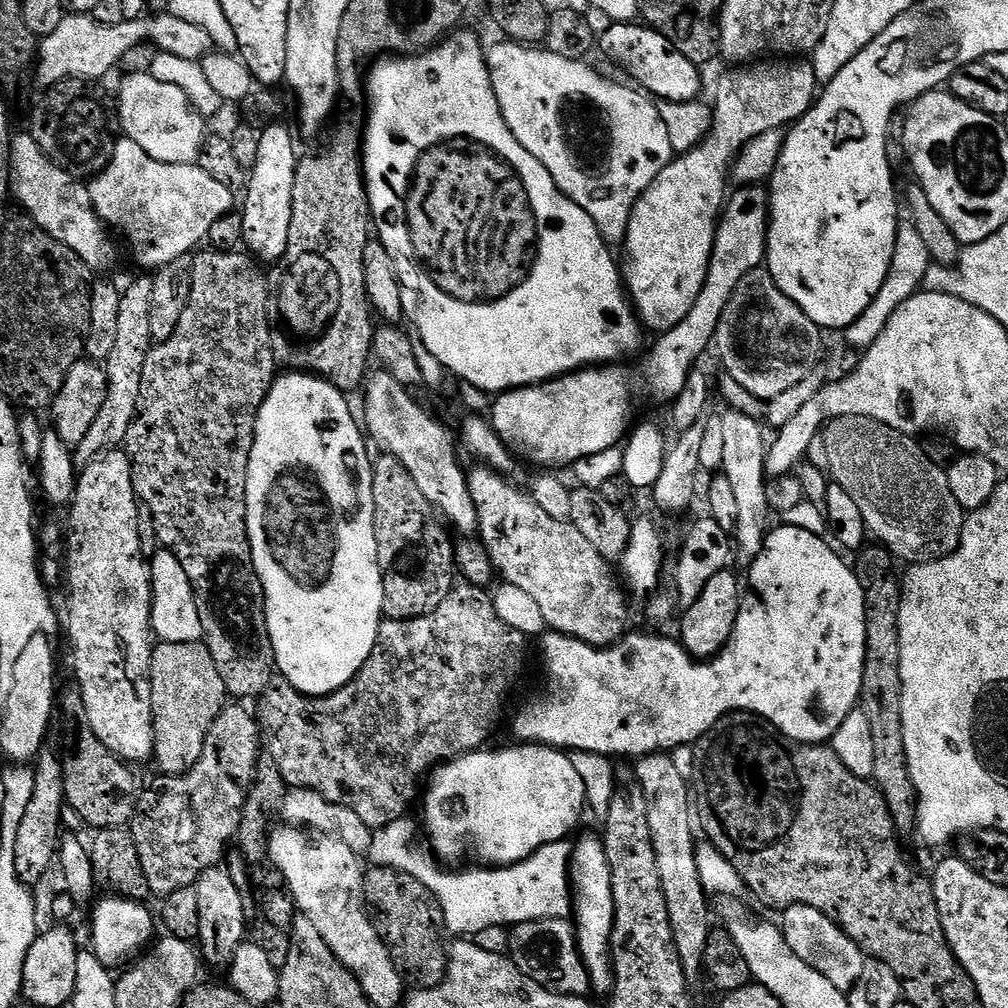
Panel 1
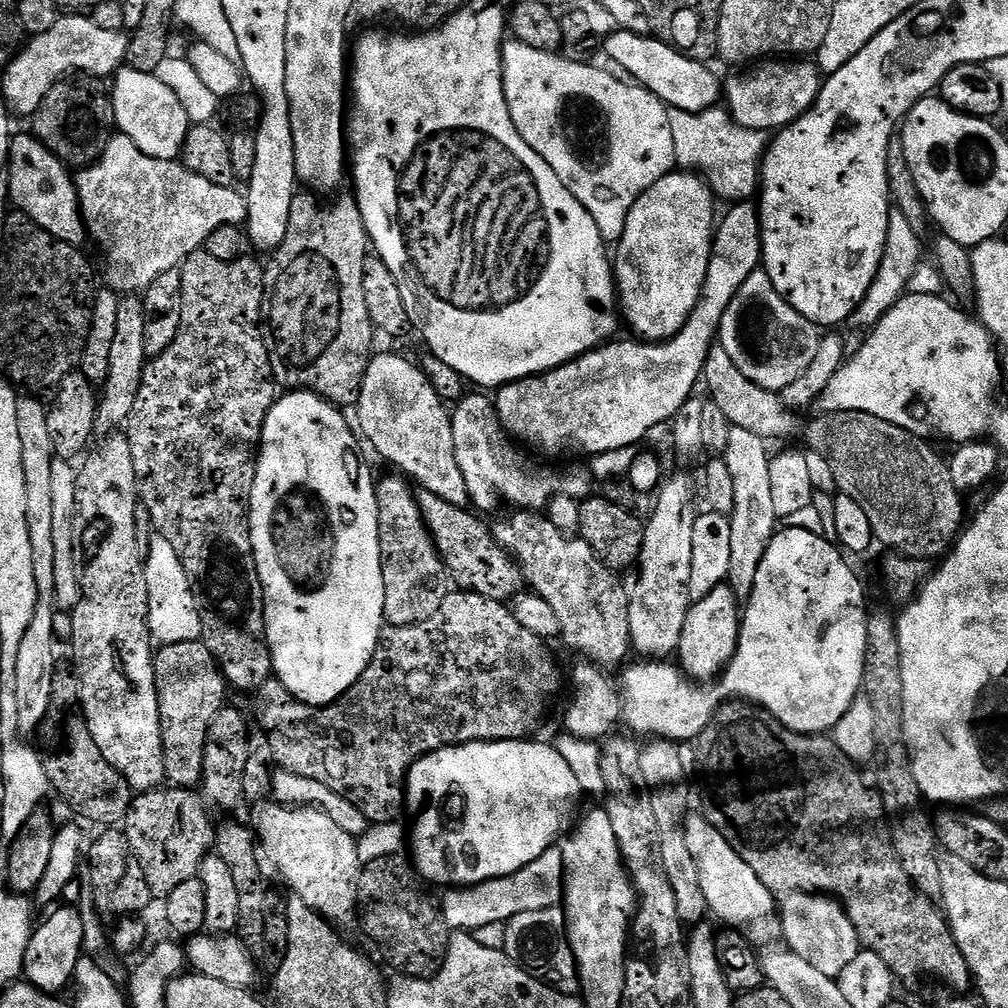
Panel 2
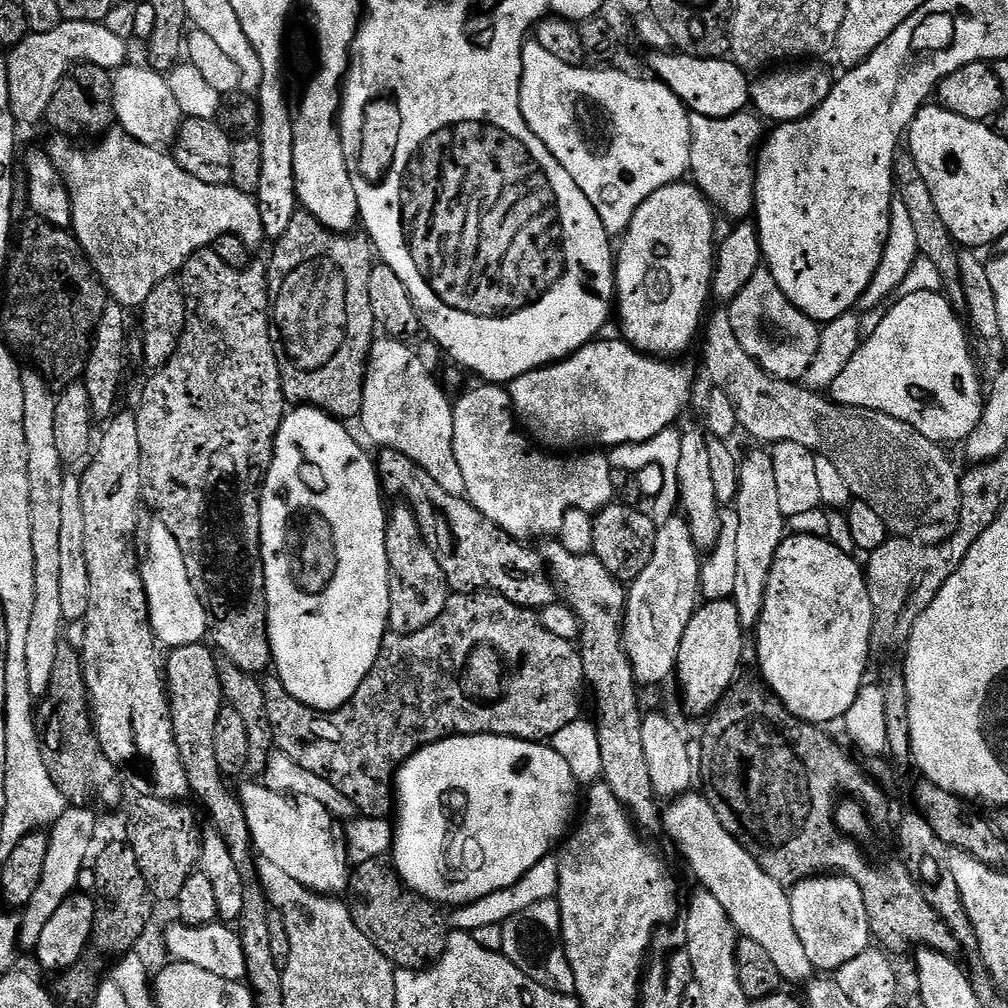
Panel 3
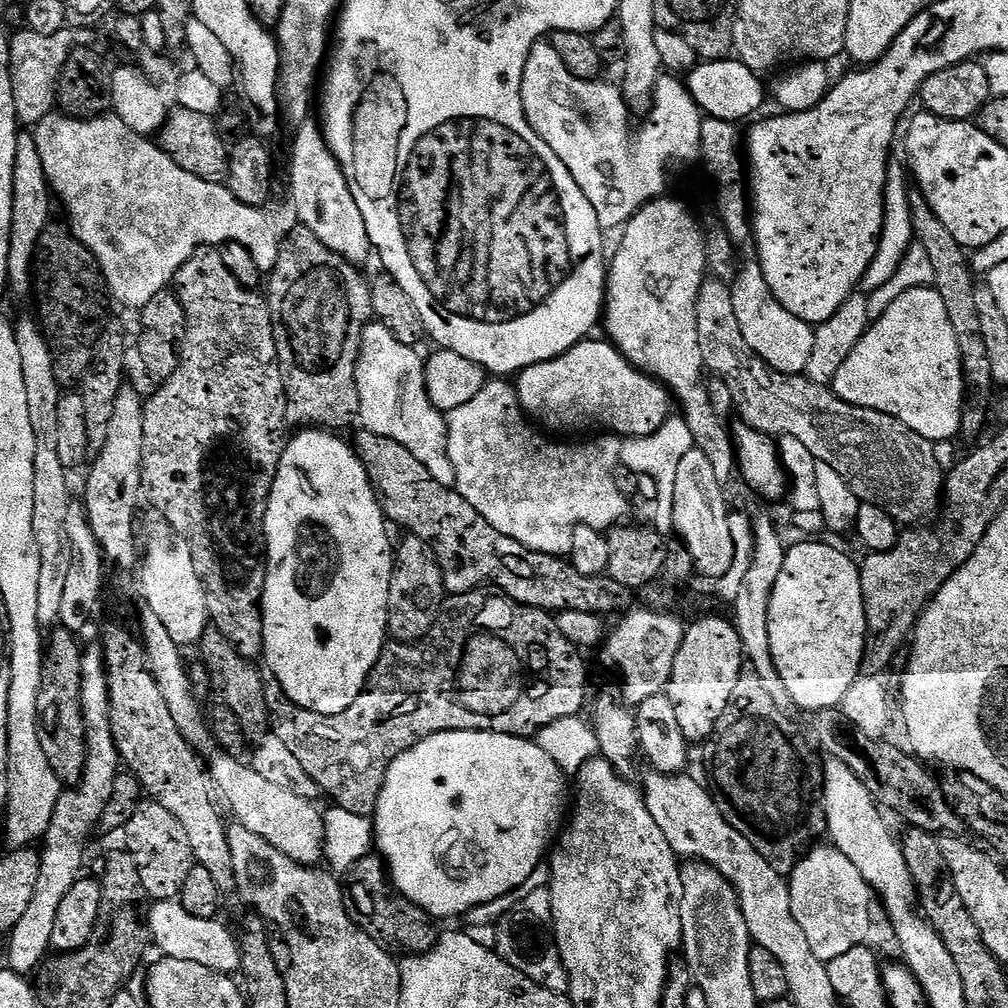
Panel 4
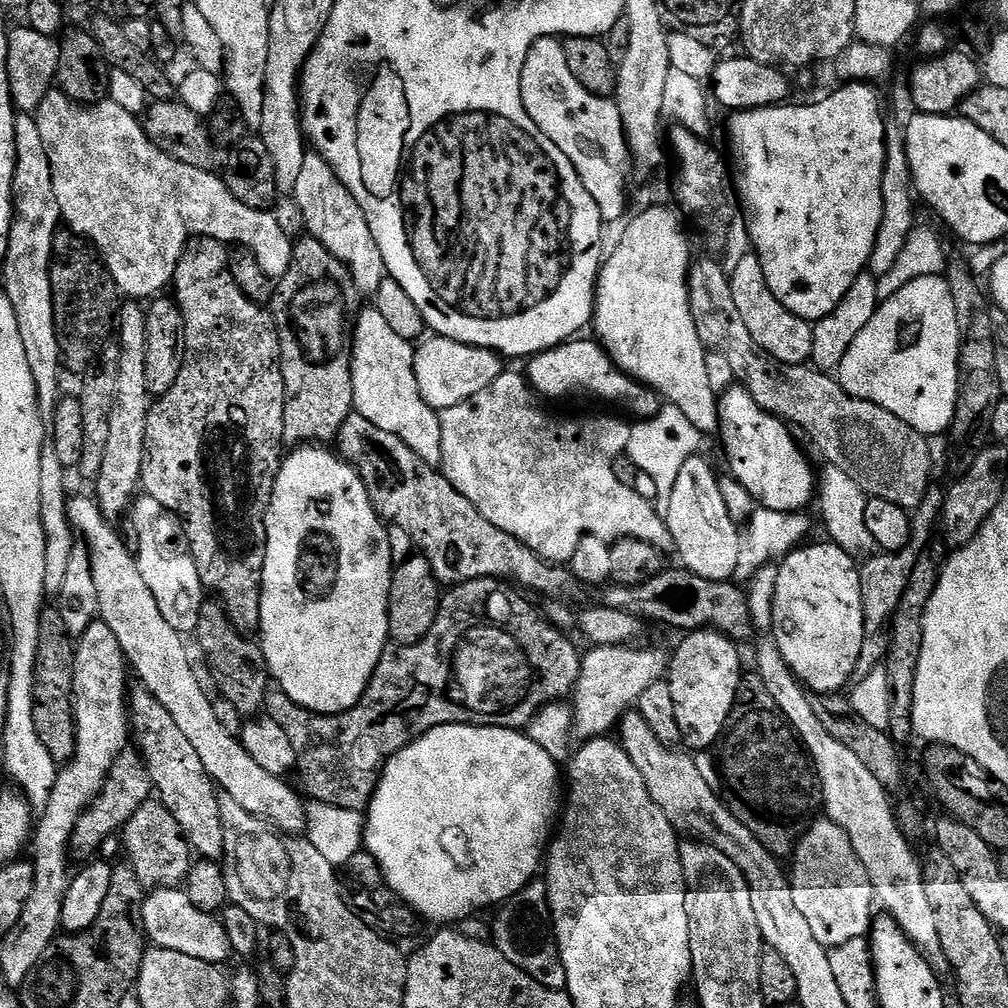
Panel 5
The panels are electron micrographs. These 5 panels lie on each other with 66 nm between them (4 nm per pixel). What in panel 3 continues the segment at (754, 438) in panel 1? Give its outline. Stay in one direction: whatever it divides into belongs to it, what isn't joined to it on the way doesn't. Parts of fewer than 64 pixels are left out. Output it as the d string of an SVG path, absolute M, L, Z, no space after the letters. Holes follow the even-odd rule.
M752 450L739 463L739 490L734 501L738 514L737 575L731 599L738 607L739 620L746 630L755 629L764 605L769 572L776 557L777 547L787 533L784 514L780 512L774 466L769 451Z

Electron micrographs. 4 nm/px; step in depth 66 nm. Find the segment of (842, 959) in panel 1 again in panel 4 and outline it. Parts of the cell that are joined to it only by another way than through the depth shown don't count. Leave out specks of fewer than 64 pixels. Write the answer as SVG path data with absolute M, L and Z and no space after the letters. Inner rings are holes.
M812 846L800 857L800 861L790 873L790 883L788 893L792 903L792 913L802 926L802 934L806 934L806 942L810 942L810 950L819 960L825 962L839 958L840 955L848 953L849 950L861 947L868 936L868 931L872 928L872 900L874 904L874 893L866 878L858 874L858 866L846 858L835 846L828 848L816 848Z

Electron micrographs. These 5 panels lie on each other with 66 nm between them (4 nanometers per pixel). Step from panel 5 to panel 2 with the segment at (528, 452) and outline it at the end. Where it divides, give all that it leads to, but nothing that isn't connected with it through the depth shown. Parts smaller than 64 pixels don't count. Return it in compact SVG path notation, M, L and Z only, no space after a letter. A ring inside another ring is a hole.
M468 396L457 408L451 409L450 415L454 454L458 458L462 478L466 478L471 503L476 503L477 509L494 507L499 496L506 503L513 504L511 507L516 510L544 510L549 501L561 493L575 498L593 495L594 480L587 467L576 468L560 477L558 473L543 468L538 461L531 460L527 451L517 447L500 425L495 403L489 397L487 400L484 396Z

